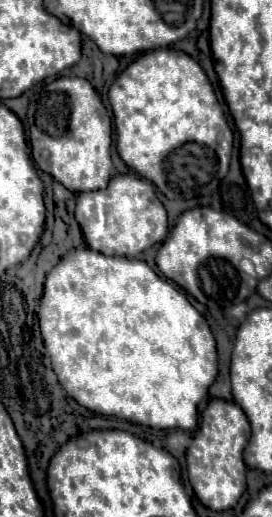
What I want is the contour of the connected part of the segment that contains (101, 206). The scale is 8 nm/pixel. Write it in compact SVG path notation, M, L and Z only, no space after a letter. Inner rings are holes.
M117 174L105 190L77 194L75 220L83 230L87 246L105 256L133 258L167 236L165 208L157 200L153 184L137 174Z

